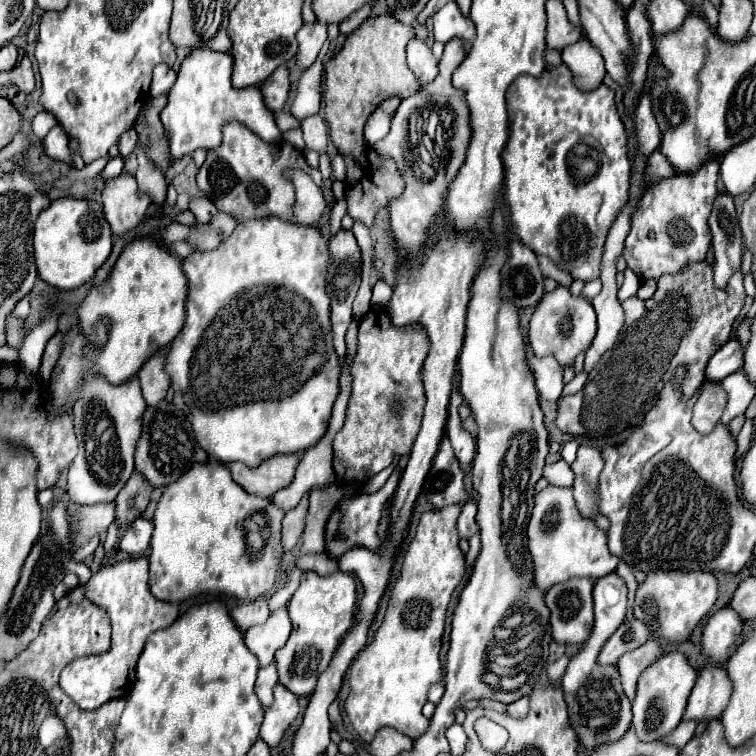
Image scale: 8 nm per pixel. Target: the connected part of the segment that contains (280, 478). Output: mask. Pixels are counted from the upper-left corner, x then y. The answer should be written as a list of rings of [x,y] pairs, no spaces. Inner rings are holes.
[[[298,454],[274,456],[272,460],[266,460],[256,468],[246,468],[244,464],[230,464],[230,472],[236,484],[240,484],[248,494],[272,498],[280,488],[286,488],[294,480],[298,462]]]

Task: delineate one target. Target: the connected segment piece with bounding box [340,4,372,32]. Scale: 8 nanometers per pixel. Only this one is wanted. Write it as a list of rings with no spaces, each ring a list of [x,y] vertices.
[[[366,4],[362,10],[354,12],[352,16],[348,16],[348,18],[340,24],[340,32],[352,32],[352,30],[356,30],[370,14],[372,14],[372,4]]]

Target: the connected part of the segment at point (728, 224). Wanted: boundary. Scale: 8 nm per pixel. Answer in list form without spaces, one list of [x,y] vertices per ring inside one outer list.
[[[716,196],[708,226],[712,232],[714,250],[714,284],[724,288],[728,278],[740,268],[742,262],[742,232],[738,226],[732,196]]]

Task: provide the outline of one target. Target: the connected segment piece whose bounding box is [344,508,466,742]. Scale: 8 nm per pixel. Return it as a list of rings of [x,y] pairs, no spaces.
[[[442,508],[442,510],[432,510],[422,514],[416,528],[416,536],[406,550],[402,574],[392,588],[384,622],[376,630],[372,644],[366,646],[366,650],[362,650],[362,654],[348,670],[350,696],[346,698],[344,710],[350,718],[352,728],[364,742],[372,742],[376,732],[384,726],[396,728],[398,732],[402,732],[412,740],[418,740],[422,732],[428,728],[428,718],[422,716],[422,706],[426,702],[428,688],[442,680],[442,666],[440,666],[438,654],[440,654],[440,644],[444,634],[446,608],[452,592],[464,578],[464,566],[466,566],[464,556],[458,548],[458,540],[460,540],[456,530],[458,516],[460,516],[460,508]]]

